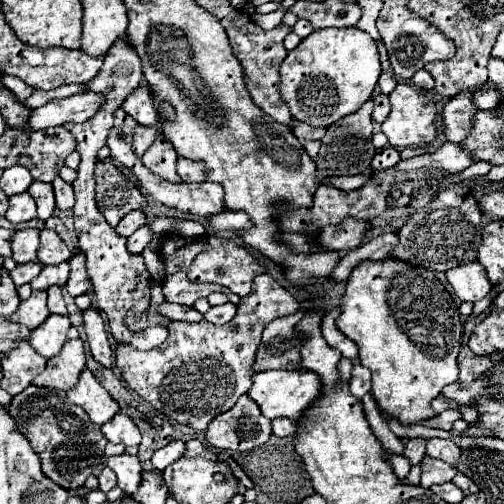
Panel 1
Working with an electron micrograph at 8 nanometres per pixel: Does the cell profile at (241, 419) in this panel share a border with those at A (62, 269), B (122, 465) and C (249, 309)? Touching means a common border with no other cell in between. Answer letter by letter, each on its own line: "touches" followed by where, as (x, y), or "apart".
A: apart
B: apart
C: touches (224, 411)

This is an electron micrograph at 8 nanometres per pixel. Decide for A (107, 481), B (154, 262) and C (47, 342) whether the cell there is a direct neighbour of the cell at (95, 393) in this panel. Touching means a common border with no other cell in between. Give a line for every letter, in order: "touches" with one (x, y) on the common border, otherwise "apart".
A: apart
B: apart
C: apart

